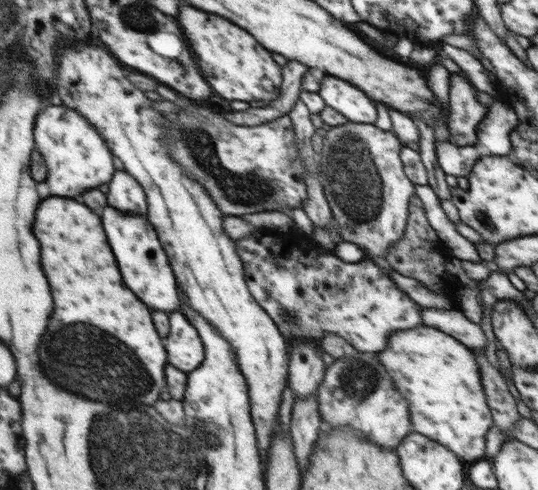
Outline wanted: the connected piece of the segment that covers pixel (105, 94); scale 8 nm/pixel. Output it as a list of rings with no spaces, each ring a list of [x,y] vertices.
[[[63,45],[58,65],[58,81],[53,87],[62,100],[62,104],[76,109],[94,127],[113,152],[113,165],[125,170],[140,182],[148,198],[148,220],[162,237],[166,253],[170,253],[169,264],[174,265],[178,273],[178,284],[187,297],[187,303],[200,317],[203,317],[230,344],[238,367],[245,377],[251,405],[251,418],[255,427],[262,471],[267,472],[267,459],[272,445],[282,392],[289,376],[289,353],[286,338],[280,333],[272,318],[252,297],[244,277],[242,260],[235,248],[235,241],[225,234],[223,219],[225,214],[219,210],[201,183],[198,183],[169,153],[170,137],[168,119],[152,107],[152,101],[136,89],[126,75],[122,73],[120,63],[104,49],[92,45]]]

